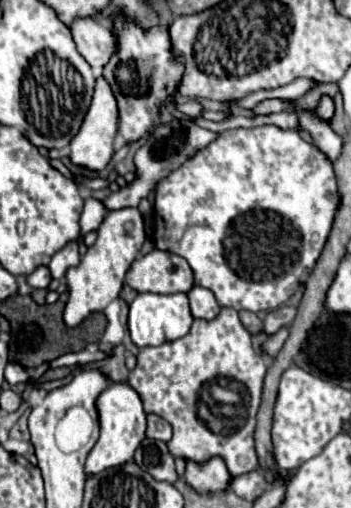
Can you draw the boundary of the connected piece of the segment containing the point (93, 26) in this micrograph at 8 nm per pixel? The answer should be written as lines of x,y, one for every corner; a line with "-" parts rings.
77,19
71,33
79,53
87,59
95,73
101,73
117,51
117,35
111,29
111,21
107,25
101,19

